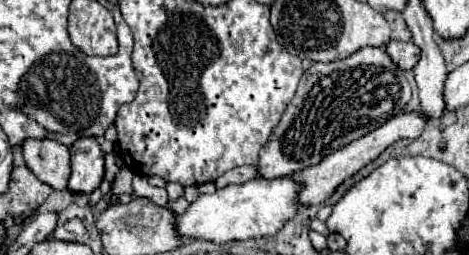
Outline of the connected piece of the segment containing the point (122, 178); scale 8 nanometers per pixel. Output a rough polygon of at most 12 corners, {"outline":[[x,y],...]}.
{"outline":[[119,168],[111,182],[111,206],[121,194],[133,192],[133,172]]}

